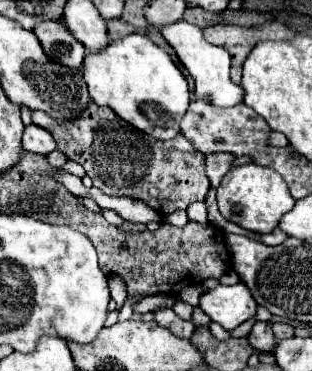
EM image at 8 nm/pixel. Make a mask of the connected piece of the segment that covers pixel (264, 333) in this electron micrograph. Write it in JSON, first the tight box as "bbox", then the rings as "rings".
{"bbox":[249,322,277,352],"rings":[[[255,322],[249,342],[257,352],[273,352],[277,346],[277,340],[271,334],[271,326],[267,322]]]}

